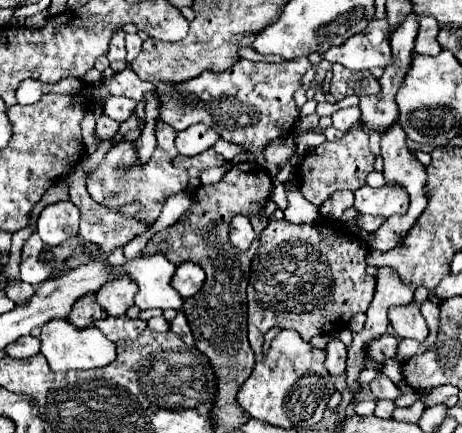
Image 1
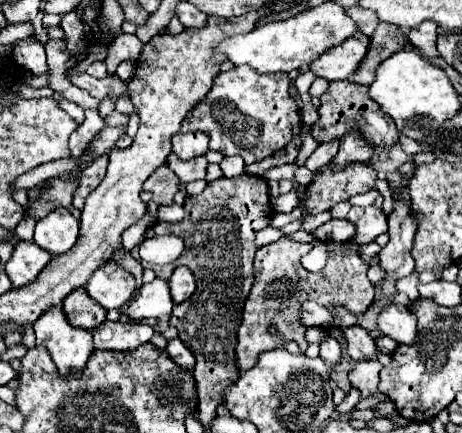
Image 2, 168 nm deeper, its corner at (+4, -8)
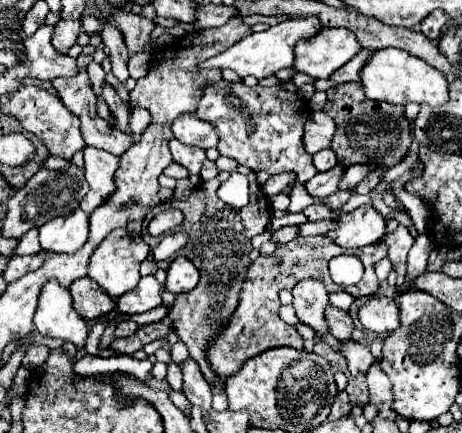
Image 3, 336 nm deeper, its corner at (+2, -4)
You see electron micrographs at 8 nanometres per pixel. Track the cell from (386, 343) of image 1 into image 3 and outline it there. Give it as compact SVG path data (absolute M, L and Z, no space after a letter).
M328 306L326 316L328 316L328 324L330 324L332 336L336 340L340 340L340 342L350 342L352 340L352 332L354 332L354 322L352 322L350 314L344 312L344 310Z

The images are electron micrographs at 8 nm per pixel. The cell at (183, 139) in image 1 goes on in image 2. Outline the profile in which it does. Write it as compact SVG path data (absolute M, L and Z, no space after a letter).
M178 132L172 136L172 150L178 154L180 160L202 156L208 152L208 136L204 132Z

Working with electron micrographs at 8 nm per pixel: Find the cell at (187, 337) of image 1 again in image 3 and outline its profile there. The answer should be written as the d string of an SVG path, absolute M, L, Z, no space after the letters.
M188 358L184 360L182 366L182 376L184 376L184 384L182 384L182 394L190 400L192 406L200 406L204 412L212 410L212 388L208 388L208 382L204 380L198 364Z

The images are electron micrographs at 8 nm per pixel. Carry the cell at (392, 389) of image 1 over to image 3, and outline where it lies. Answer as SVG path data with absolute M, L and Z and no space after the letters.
M344 342L342 344L342 354L348 360L348 370L352 372L352 376L366 374L368 368L376 362L370 348L366 348L366 346L358 344L358 342Z

